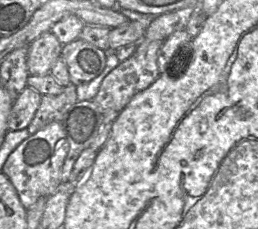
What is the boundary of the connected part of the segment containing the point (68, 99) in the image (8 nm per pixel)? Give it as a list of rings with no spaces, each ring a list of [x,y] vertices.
[[[69,84],[58,95],[42,95],[40,106],[27,127],[30,135],[50,123],[62,121],[69,108],[78,102],[76,88],[76,85]]]

